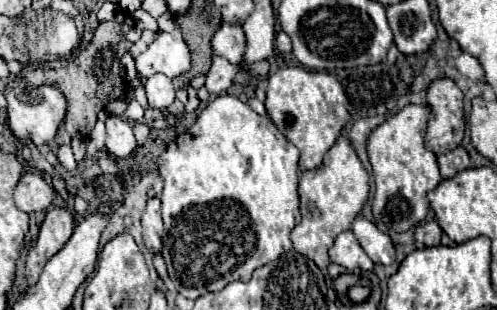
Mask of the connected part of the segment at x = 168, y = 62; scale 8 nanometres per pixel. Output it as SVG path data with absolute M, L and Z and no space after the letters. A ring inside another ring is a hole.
M158 32L156 40L136 58L136 70L140 78L154 74L166 74L176 78L190 70L190 50L180 34Z

